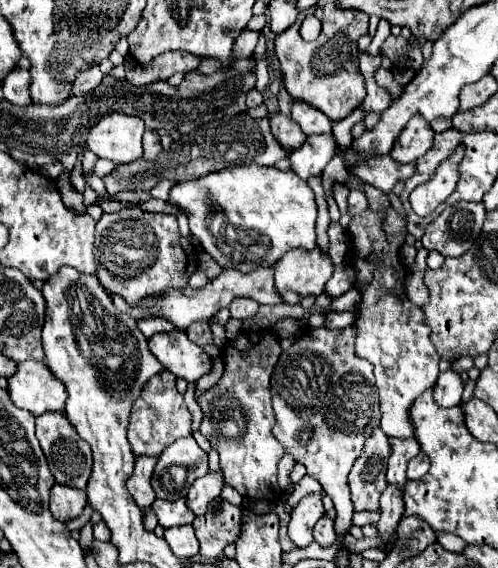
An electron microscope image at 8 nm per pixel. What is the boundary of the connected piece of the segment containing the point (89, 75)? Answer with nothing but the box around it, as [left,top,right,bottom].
[71,66,103,96]

